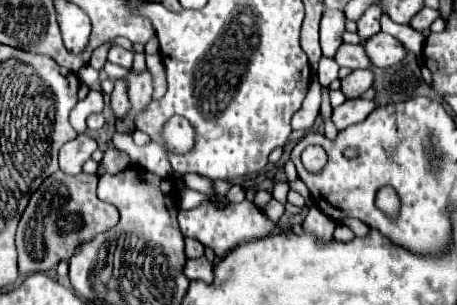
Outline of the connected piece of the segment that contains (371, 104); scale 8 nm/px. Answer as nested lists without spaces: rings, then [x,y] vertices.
[[[363,98],[345,100],[341,106],[333,108],[333,124],[337,124],[337,130],[359,124],[375,110],[375,106],[377,106],[375,100],[363,100]]]

